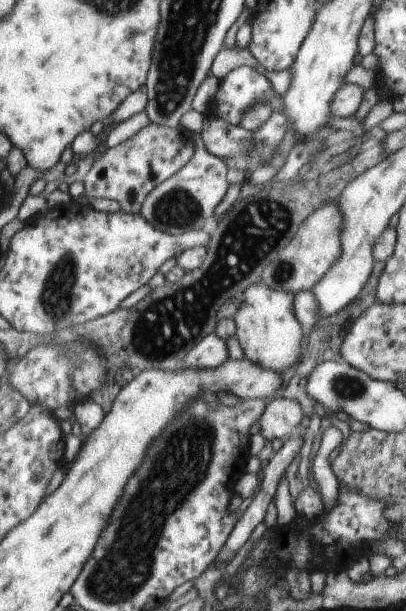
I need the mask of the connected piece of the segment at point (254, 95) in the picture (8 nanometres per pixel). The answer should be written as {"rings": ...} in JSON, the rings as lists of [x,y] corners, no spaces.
{"rings":[[[246,65],[239,66],[225,79],[221,79],[221,81],[222,86],[220,86],[220,90],[213,100],[212,116],[224,119],[235,125],[240,125],[243,114],[259,103],[269,103],[272,107],[272,112],[280,112],[286,115],[282,97],[274,91],[272,83],[266,79],[266,76],[256,71],[256,69],[251,69]]]}

